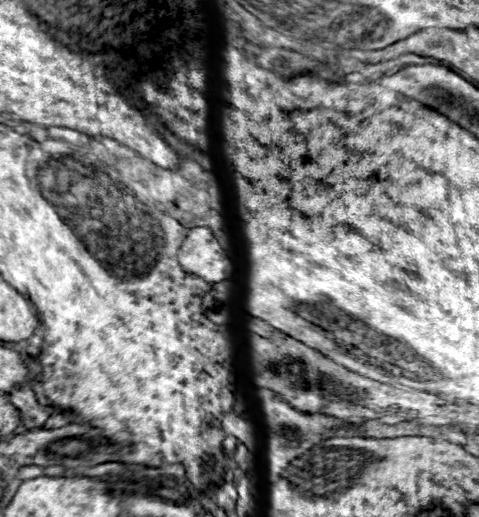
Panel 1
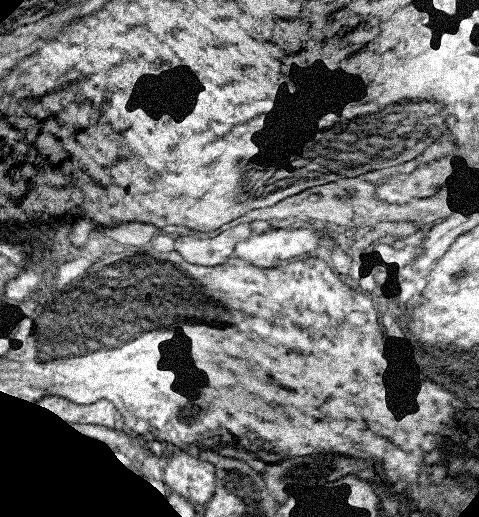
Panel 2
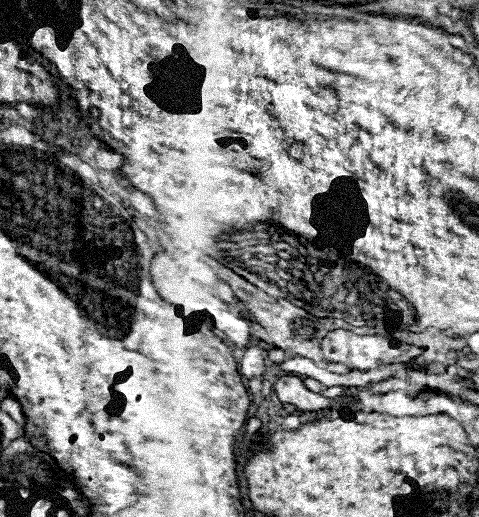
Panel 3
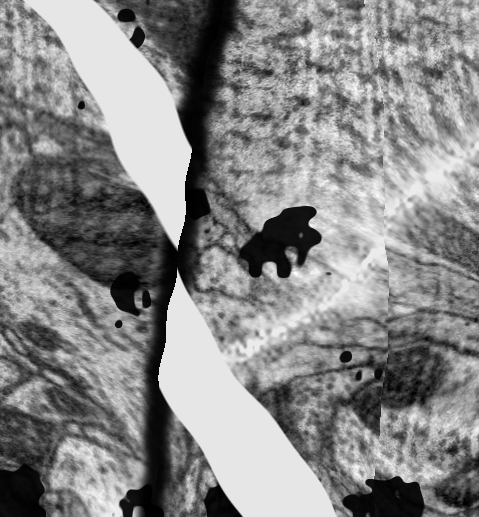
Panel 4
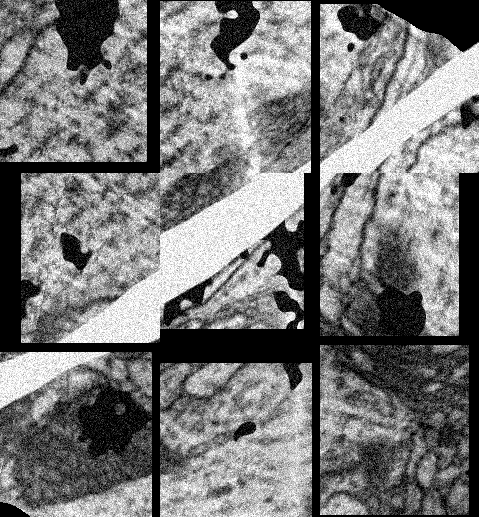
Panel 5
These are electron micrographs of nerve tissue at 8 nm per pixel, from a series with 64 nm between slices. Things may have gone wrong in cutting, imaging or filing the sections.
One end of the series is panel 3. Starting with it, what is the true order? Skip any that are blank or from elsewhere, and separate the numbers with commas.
3, 2, 5, 4, 1

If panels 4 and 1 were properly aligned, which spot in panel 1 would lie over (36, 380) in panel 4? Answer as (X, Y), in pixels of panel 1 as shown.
(30, 430)

